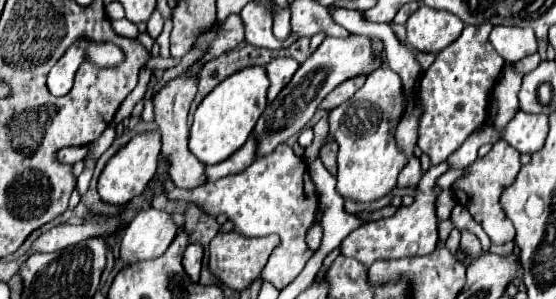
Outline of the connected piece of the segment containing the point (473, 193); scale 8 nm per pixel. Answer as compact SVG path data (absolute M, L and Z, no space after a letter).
M497 140L493 144L491 152L483 158L477 158L473 164L465 166L465 174L461 178L457 178L451 186L451 190L455 192L457 204L461 204L463 208L469 210L469 214L475 218L475 222L479 222L483 226L483 230L487 232L487 236L491 238L493 244L505 244L515 238L515 228L507 220L505 212L501 210L499 192L515 180L519 168L521 168L519 152L515 148L511 148L505 140Z

